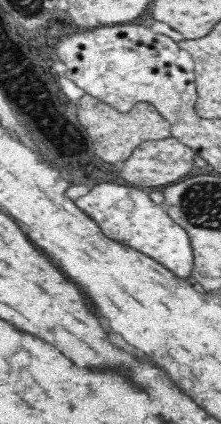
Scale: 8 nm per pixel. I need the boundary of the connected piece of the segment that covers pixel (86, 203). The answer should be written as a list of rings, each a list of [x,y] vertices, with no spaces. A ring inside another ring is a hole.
[[[103,182],[75,202],[99,224],[105,236],[155,259],[179,278],[192,276],[194,256],[187,231],[170,218],[162,205],[153,202],[145,190]]]

